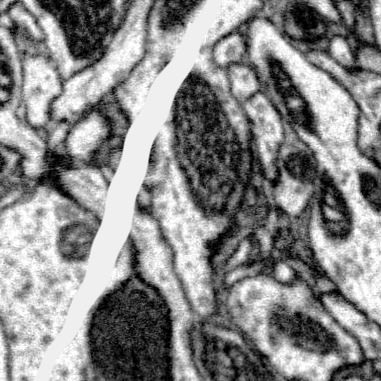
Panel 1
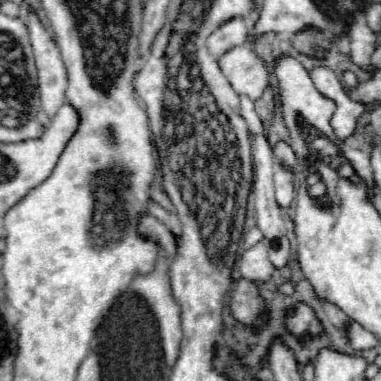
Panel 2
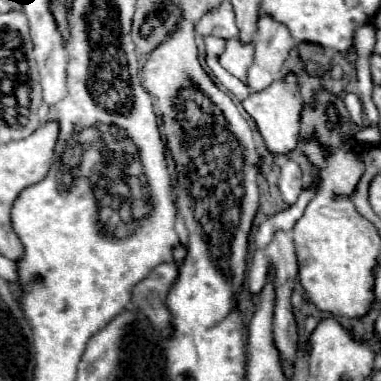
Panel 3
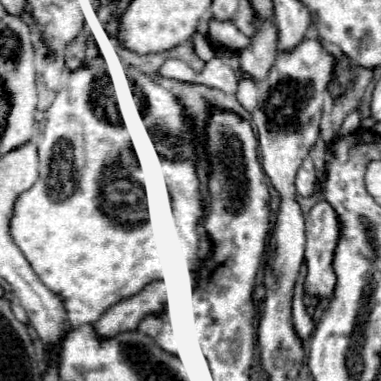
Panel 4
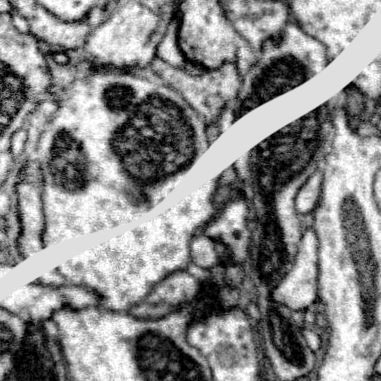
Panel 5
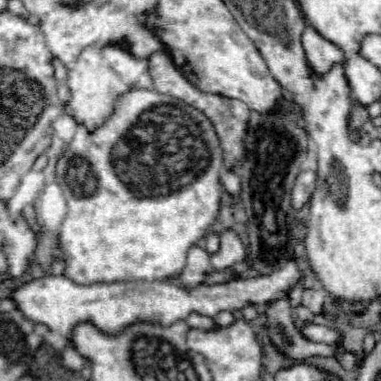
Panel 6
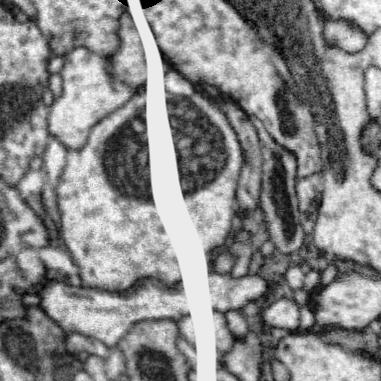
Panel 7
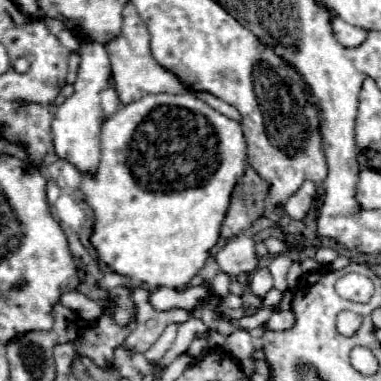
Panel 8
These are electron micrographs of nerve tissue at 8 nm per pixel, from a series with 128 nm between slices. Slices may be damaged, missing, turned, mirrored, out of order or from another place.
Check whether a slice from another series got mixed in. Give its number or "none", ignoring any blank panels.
none

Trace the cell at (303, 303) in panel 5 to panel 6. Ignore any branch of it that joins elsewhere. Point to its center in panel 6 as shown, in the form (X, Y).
(57, 303)

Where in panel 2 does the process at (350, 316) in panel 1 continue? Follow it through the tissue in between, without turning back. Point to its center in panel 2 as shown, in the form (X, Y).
(360, 339)

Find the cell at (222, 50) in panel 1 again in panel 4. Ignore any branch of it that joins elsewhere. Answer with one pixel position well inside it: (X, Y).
(230, 5)

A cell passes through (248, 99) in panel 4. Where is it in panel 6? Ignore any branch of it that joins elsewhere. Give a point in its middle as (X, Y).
(231, 180)

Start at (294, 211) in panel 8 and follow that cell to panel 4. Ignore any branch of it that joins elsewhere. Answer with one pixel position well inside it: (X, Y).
(307, 181)

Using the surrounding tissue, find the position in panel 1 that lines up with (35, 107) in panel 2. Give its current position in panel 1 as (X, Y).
(22, 103)

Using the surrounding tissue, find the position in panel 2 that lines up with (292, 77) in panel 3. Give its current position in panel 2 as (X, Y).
(294, 78)

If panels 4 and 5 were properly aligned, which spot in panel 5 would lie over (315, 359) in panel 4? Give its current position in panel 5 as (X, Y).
(319, 374)

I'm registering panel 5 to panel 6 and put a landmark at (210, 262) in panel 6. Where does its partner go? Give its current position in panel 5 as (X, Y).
(214, 263)

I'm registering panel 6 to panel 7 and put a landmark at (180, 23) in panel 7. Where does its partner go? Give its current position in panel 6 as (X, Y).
(172, 24)

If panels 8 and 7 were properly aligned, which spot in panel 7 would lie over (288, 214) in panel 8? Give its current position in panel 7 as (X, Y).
(294, 213)

